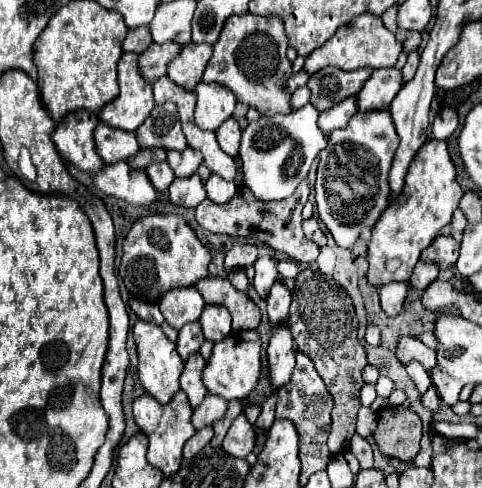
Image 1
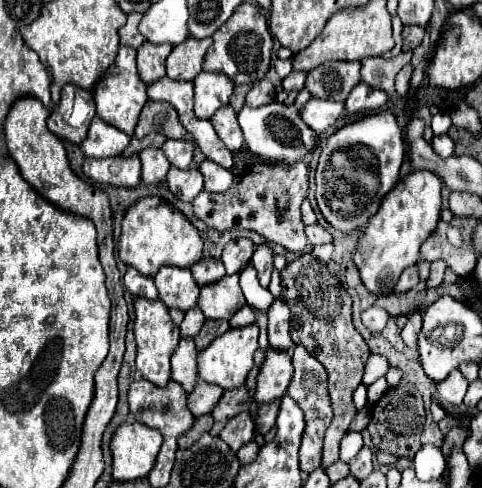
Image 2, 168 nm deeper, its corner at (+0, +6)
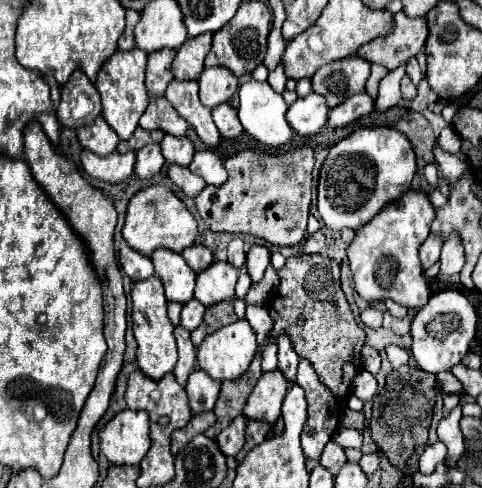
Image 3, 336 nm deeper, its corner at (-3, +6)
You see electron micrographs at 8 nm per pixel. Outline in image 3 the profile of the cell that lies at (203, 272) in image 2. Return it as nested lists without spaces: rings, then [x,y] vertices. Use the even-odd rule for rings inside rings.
[[[194,245],[192,249],[186,249],[186,253],[182,257],[190,265],[190,269],[196,273],[202,273],[204,269],[208,269],[216,259],[214,253],[202,245]]]

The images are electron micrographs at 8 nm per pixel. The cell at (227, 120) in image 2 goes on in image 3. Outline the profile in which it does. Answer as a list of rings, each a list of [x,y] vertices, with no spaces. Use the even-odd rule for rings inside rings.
[[[230,103],[218,105],[212,109],[212,119],[224,139],[238,139],[242,135],[242,125],[238,121],[238,113]]]

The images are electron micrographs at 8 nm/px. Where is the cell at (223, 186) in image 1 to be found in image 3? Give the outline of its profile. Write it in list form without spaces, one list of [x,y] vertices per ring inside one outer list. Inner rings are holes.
[[[206,149],[206,151],[200,151],[194,155],[194,161],[190,163],[190,171],[198,177],[202,177],[208,185],[224,185],[226,181],[226,169],[224,169],[224,163],[220,161],[220,157]]]

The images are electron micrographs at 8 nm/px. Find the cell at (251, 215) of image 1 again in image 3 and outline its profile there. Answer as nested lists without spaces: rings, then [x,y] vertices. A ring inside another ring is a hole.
[[[310,147],[292,149],[284,155],[242,151],[224,165],[228,181],[222,187],[204,187],[196,197],[196,209],[212,231],[248,233],[272,245],[298,245],[304,241],[314,167],[314,151]]]

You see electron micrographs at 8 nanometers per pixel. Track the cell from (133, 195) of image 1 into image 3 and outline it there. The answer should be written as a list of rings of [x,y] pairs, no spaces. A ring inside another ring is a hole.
[[[82,151],[82,169],[100,181],[120,183],[132,177],[136,165],[134,153],[112,153],[108,157],[98,157],[92,151]]]

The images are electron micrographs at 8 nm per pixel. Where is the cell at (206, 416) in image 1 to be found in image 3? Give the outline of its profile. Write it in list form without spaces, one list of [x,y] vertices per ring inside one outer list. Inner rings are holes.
[[[196,369],[186,385],[186,393],[190,399],[190,409],[194,415],[202,411],[210,411],[220,393],[220,381],[208,377],[204,371]]]

